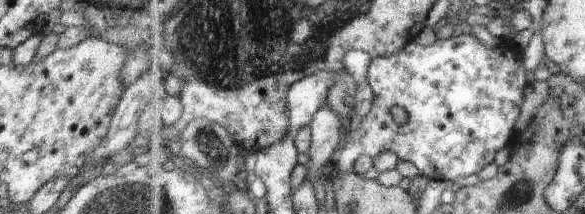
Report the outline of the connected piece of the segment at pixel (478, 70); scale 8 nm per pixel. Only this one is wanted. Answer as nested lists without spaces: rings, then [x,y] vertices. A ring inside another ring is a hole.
[[[473,33],[437,40],[431,46],[421,46],[413,41],[405,50],[390,57],[374,57],[369,73],[369,82],[376,94],[373,108],[356,131],[349,131],[343,147],[336,157],[333,174],[353,171],[357,160],[365,154],[373,159],[382,152],[391,151],[400,160],[411,161],[419,168],[420,174],[433,180],[467,178],[479,174],[485,166],[495,162],[499,150],[503,150],[516,130],[518,118],[527,96],[529,76],[523,62],[523,50],[513,40],[501,40],[498,48],[485,46]],[[403,106],[408,112],[408,122],[399,124],[391,108]]]

